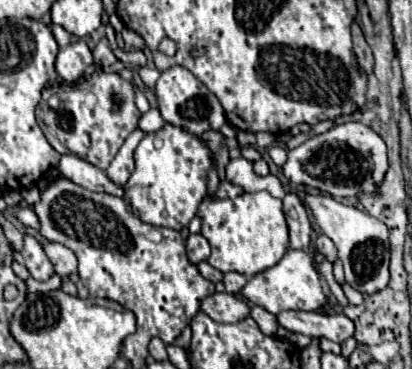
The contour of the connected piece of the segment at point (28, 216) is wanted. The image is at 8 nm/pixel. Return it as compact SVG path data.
M20 207L16 217L18 217L18 221L22 221L26 227L32 227L32 229L38 229L38 227L40 227L40 219L38 219L38 215L34 213L32 207Z

